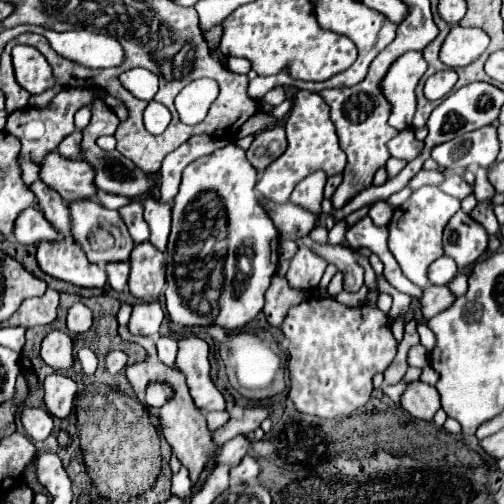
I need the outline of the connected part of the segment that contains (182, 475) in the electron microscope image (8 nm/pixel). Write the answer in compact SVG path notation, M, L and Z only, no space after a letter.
M185 467L173 474L171 479L171 493L174 495L185 496L191 491L192 482L189 477L189 472Z

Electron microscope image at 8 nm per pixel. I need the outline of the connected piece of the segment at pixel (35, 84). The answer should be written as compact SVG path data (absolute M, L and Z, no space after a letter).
M14 46L12 48L12 62L18 84L28 90L30 94L46 92L48 88L56 86L52 66L48 60L32 46Z

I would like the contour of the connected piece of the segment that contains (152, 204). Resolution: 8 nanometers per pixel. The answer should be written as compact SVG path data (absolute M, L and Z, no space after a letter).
M146 196L142 200L144 204L144 220L148 220L150 226L150 242L164 250L170 234L170 204L158 202L154 196Z

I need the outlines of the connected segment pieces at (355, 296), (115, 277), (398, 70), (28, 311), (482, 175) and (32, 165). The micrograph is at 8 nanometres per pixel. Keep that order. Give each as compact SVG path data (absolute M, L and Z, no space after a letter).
M364 284L356 293L343 290L333 298L338 302L344 302L344 304L364 304L366 298L368 298L368 292L370 292L370 288Z
M110 262L106 264L106 272L108 272L108 284L122 292L128 284L128 276L130 276L130 264L128 262Z
M422 52L402 54L388 70L382 80L382 92L392 104L392 114L388 124L402 131L411 126L416 112L417 100L414 88L424 76L428 64Z
M48 288L44 296L40 298L26 298L22 300L20 308L10 316L8 326L22 326L22 328L34 328L34 326L46 326L56 320L56 308L58 308L58 292Z
M470 166L470 170L476 174L476 182L474 182L474 196L476 196L476 200L478 200L478 202L484 202L484 200L492 198L492 196L496 194L496 190L494 190L494 186L488 182L488 178L486 178L486 172L488 172L488 170L484 170L484 168L480 168L480 166Z
M68 87L54 96L54 100L52 100L52 104L48 104L48 108L26 106L26 108L16 110L16 112L12 112L8 116L8 120L6 120L6 132L16 136L20 140L20 144L22 144L22 150L20 150L20 170L22 170L24 184L32 184L32 180L38 180L38 162L44 158L44 154L56 150L60 140L64 136L68 136L72 130L76 130L74 120L72 120L76 110L68 110L68 108L70 106L74 106L74 108L89 106L92 99L91 89Z

